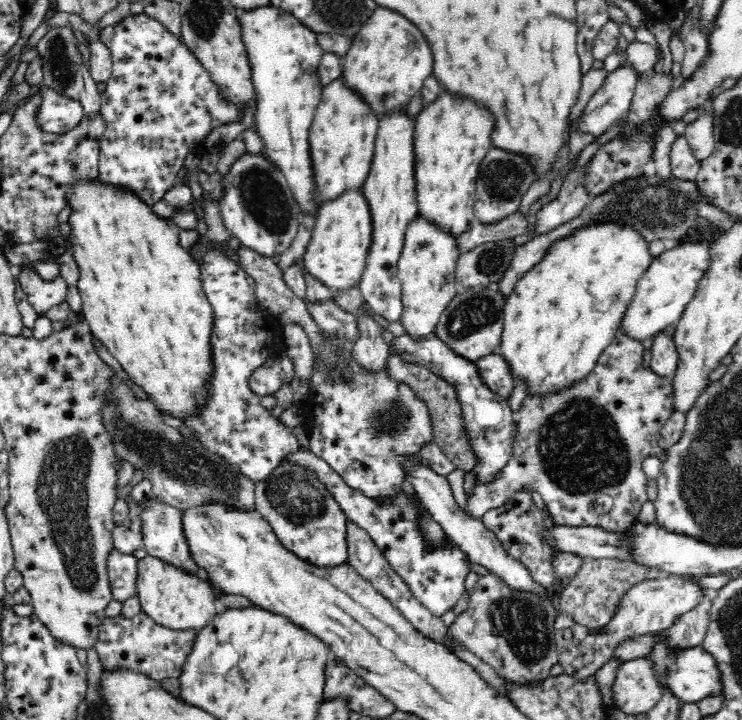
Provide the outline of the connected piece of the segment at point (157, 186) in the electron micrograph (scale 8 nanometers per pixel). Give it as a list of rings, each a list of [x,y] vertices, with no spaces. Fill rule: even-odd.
[[[146,11],[130,13],[114,26],[101,28],[98,41],[109,49],[113,62],[111,79],[107,80],[106,88],[101,93],[99,114],[106,130],[100,140],[98,177],[104,183],[116,183],[138,191],[146,203],[153,205],[178,182],[176,178],[186,156],[196,154],[201,158],[209,154],[206,138],[212,130],[242,122],[243,110],[222,93],[222,87],[210,77],[210,71],[198,61],[180,35],[168,31],[166,25]]]

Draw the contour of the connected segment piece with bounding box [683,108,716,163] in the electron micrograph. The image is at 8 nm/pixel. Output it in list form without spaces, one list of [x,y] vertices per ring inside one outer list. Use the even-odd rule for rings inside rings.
[[[704,108],[696,120],[686,124],[683,134],[692,154],[700,163],[712,154],[716,142],[713,137],[710,113],[709,108]]]

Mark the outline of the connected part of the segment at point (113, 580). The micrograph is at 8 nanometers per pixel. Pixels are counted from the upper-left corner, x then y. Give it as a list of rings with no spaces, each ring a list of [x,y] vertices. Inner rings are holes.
[[[113,549],[107,560],[112,596],[124,602],[137,594],[137,558],[134,554],[122,554]]]

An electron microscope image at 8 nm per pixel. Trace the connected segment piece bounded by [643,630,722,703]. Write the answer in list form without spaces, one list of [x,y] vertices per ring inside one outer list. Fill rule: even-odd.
[[[662,630],[655,633],[653,645],[643,658],[651,662],[653,675],[663,691],[667,690],[682,703],[698,702],[710,693],[722,693],[721,677],[717,666],[715,666],[715,660],[701,644],[691,647],[670,645],[668,632]]]

